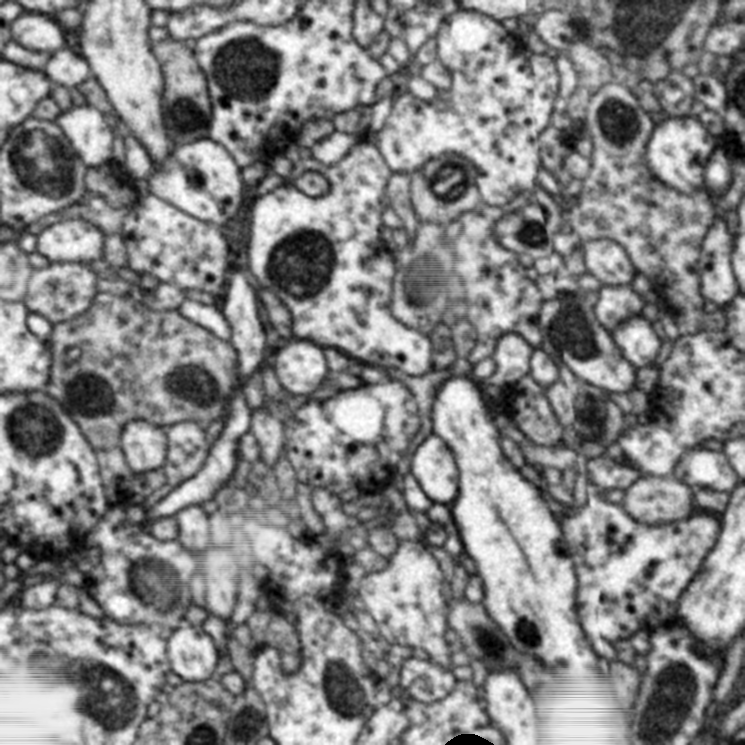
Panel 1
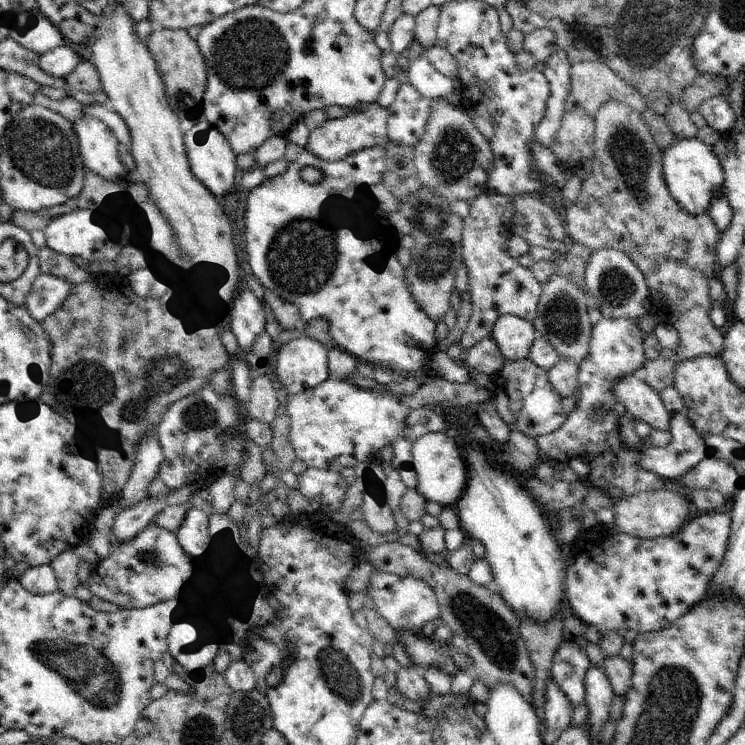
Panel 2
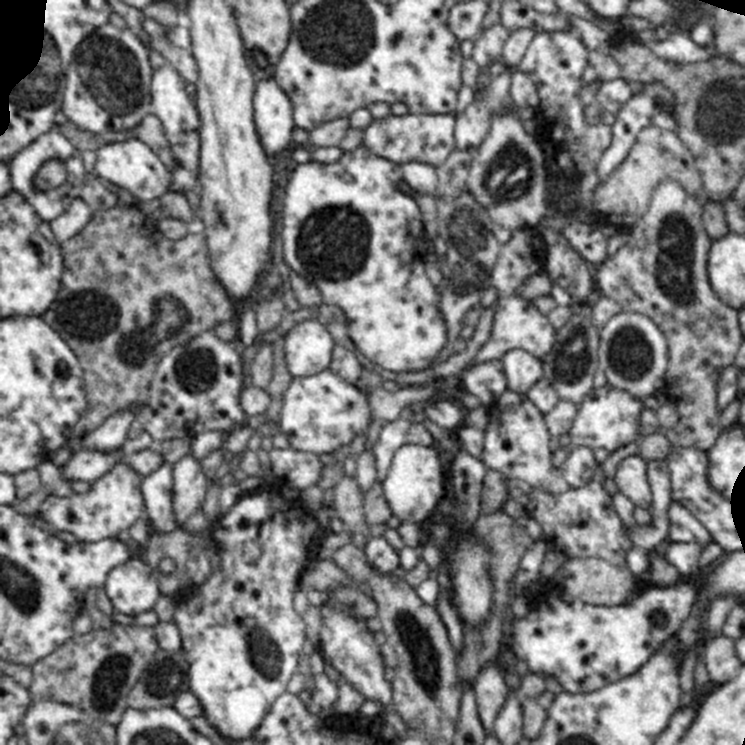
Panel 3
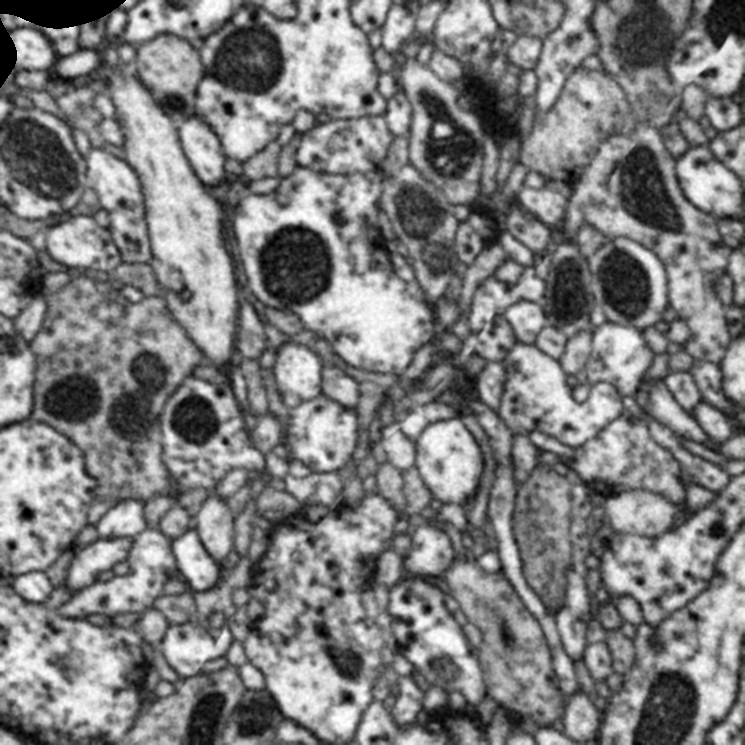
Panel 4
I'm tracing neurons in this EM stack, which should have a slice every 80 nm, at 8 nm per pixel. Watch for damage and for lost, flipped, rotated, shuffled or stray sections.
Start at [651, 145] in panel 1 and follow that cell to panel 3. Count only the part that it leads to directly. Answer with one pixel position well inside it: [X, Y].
[734, 273]

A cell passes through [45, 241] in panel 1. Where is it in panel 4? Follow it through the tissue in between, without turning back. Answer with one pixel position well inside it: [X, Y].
[79, 243]

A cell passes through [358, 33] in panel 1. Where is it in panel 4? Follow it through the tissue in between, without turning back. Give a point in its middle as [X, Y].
[368, 14]

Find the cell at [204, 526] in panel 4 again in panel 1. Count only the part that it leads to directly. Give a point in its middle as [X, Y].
[218, 565]

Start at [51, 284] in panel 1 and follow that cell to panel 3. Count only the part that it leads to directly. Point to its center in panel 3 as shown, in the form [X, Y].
[69, 225]

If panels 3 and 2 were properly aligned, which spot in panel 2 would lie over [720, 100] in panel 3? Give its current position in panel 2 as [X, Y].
[639, 21]

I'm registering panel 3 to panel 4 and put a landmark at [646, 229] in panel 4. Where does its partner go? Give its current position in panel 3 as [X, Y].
[665, 309]

